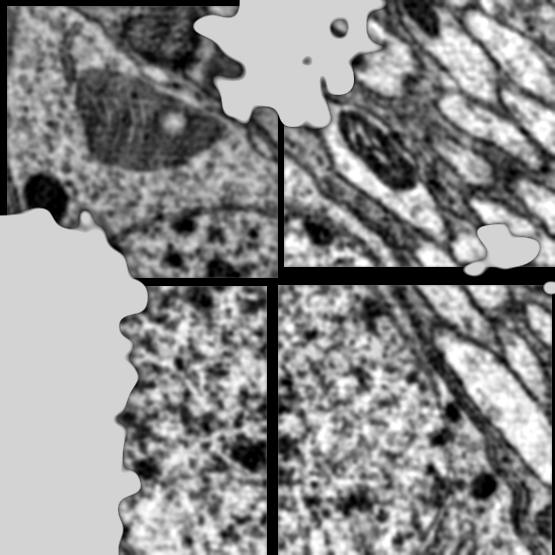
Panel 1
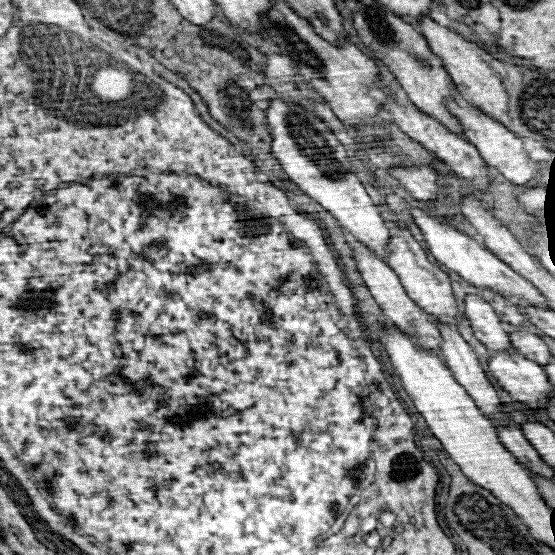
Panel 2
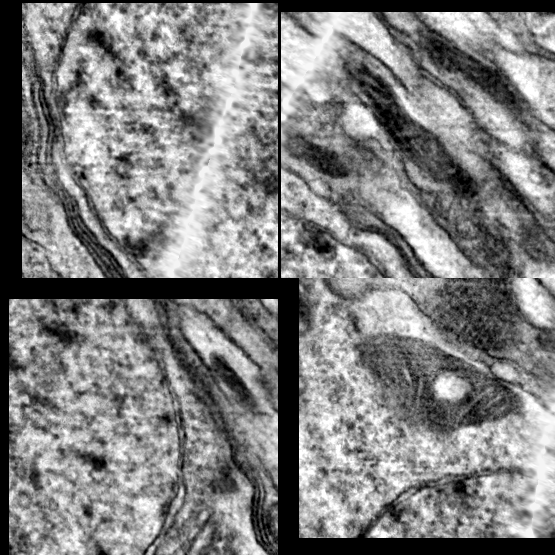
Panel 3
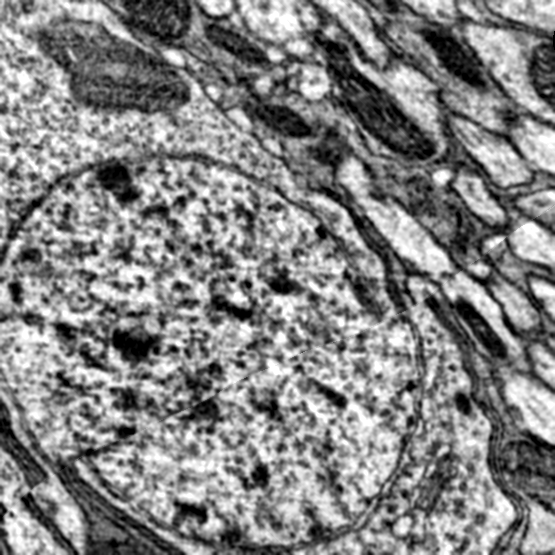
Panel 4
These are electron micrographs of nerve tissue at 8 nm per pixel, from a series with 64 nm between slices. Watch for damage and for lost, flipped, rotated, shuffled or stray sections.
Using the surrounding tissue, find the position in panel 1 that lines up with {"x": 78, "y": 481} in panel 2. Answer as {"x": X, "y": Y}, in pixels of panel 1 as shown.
{"x": 152, "y": 525}

